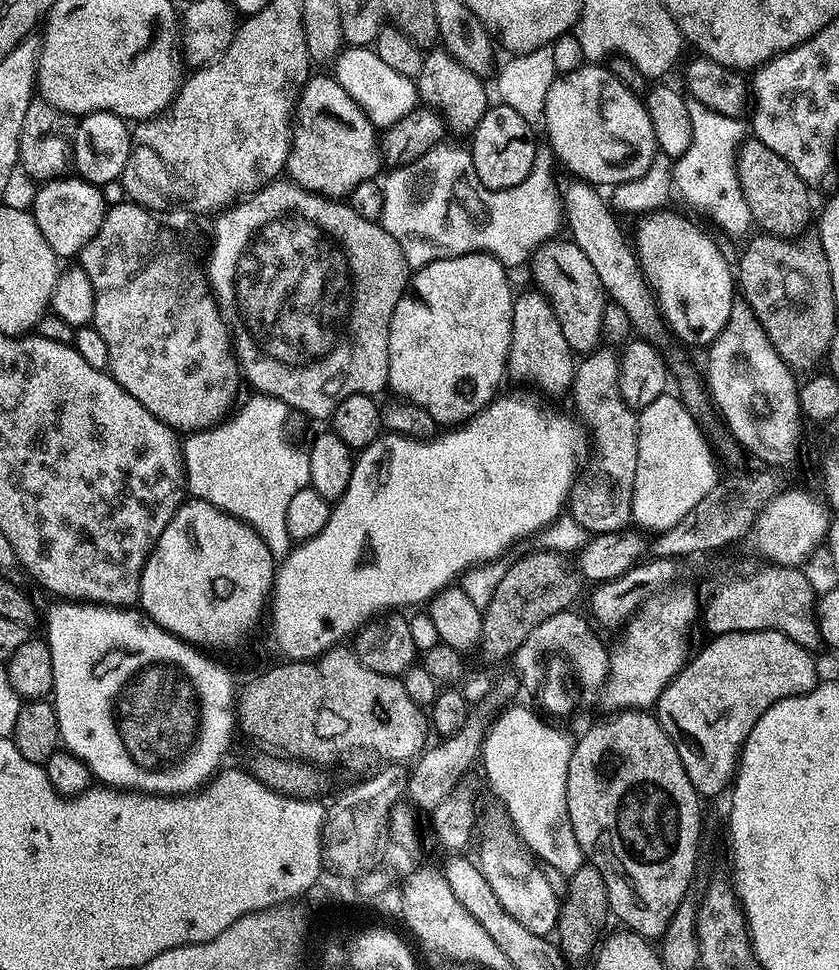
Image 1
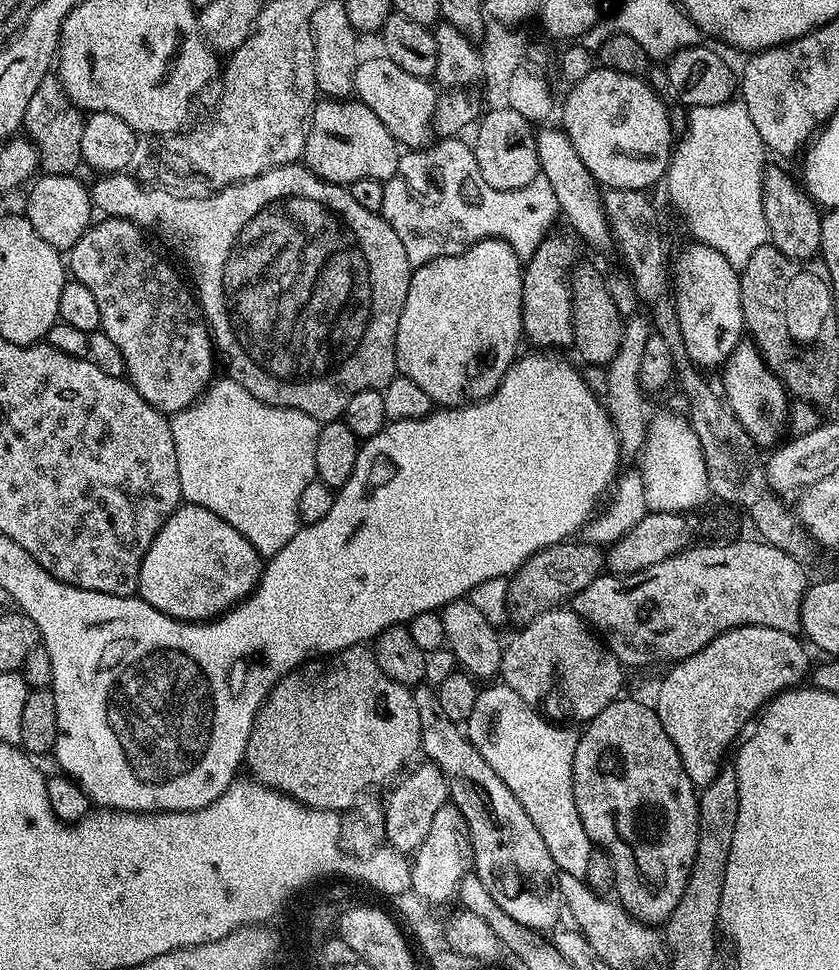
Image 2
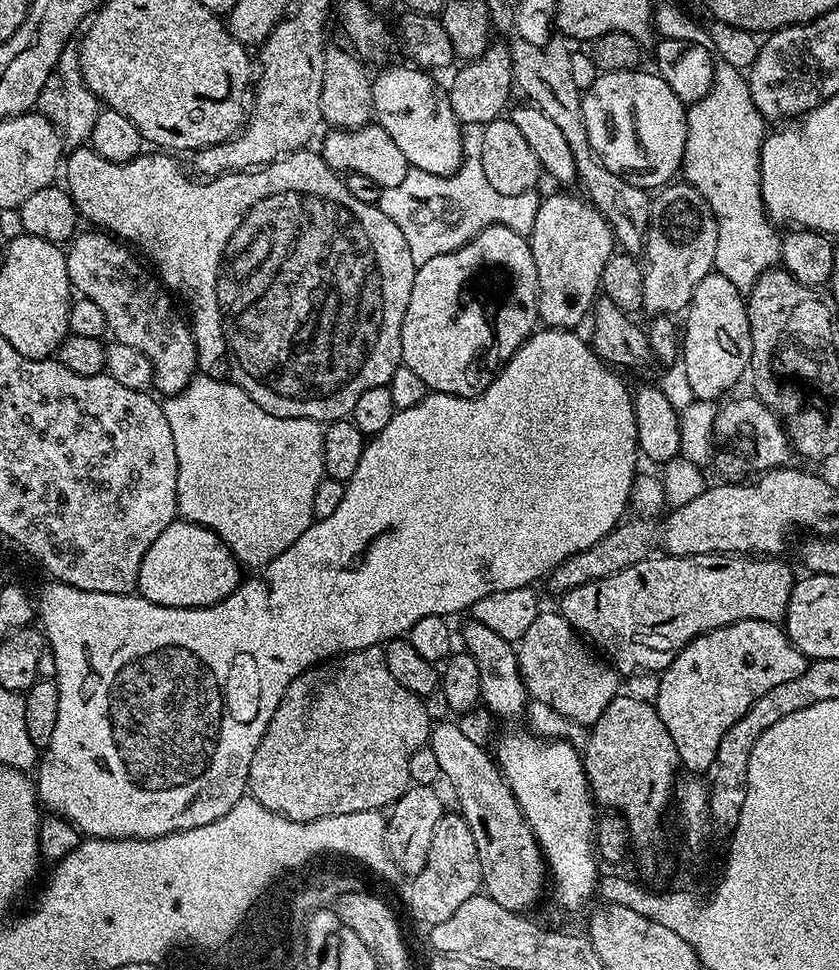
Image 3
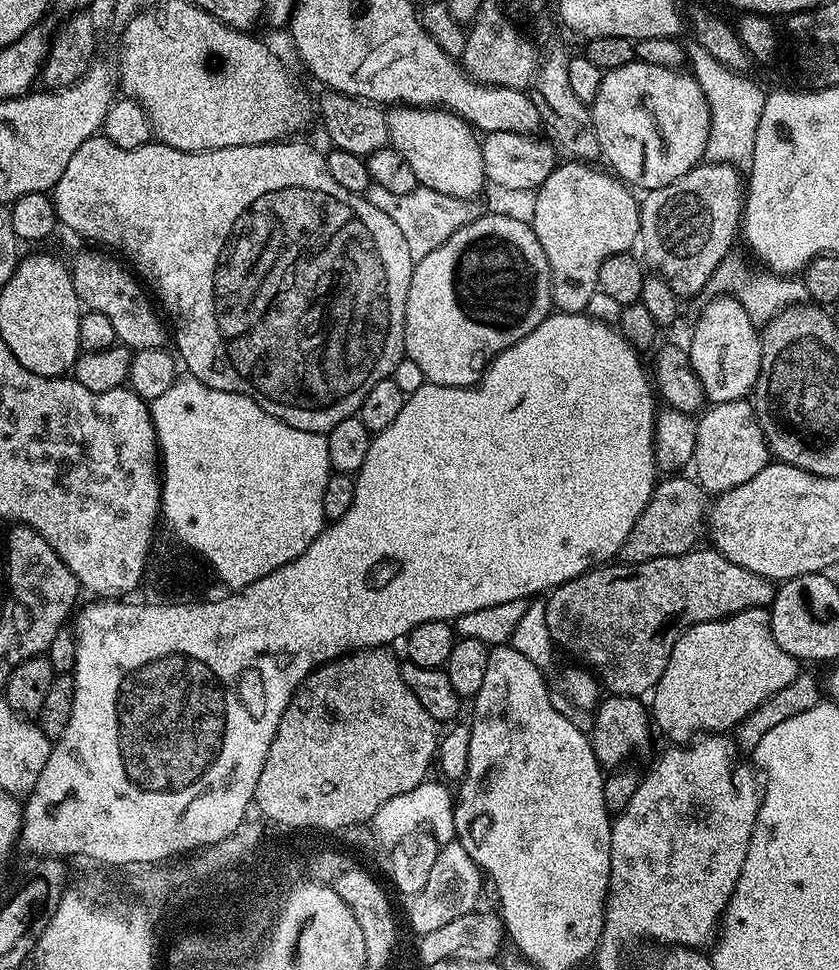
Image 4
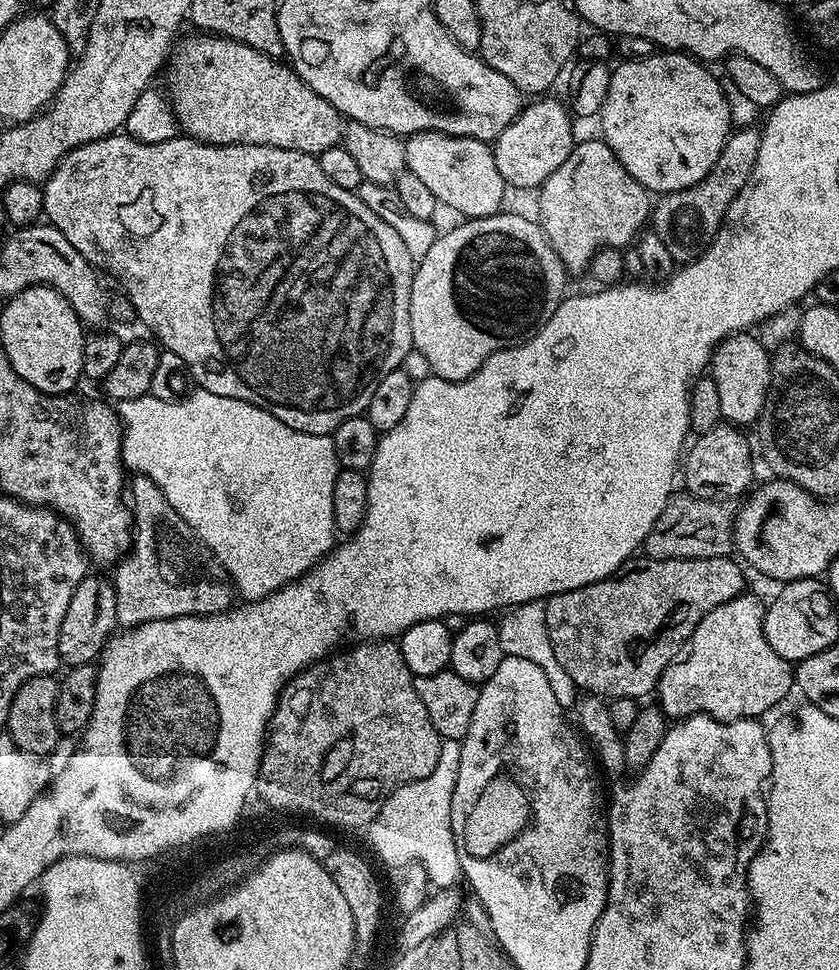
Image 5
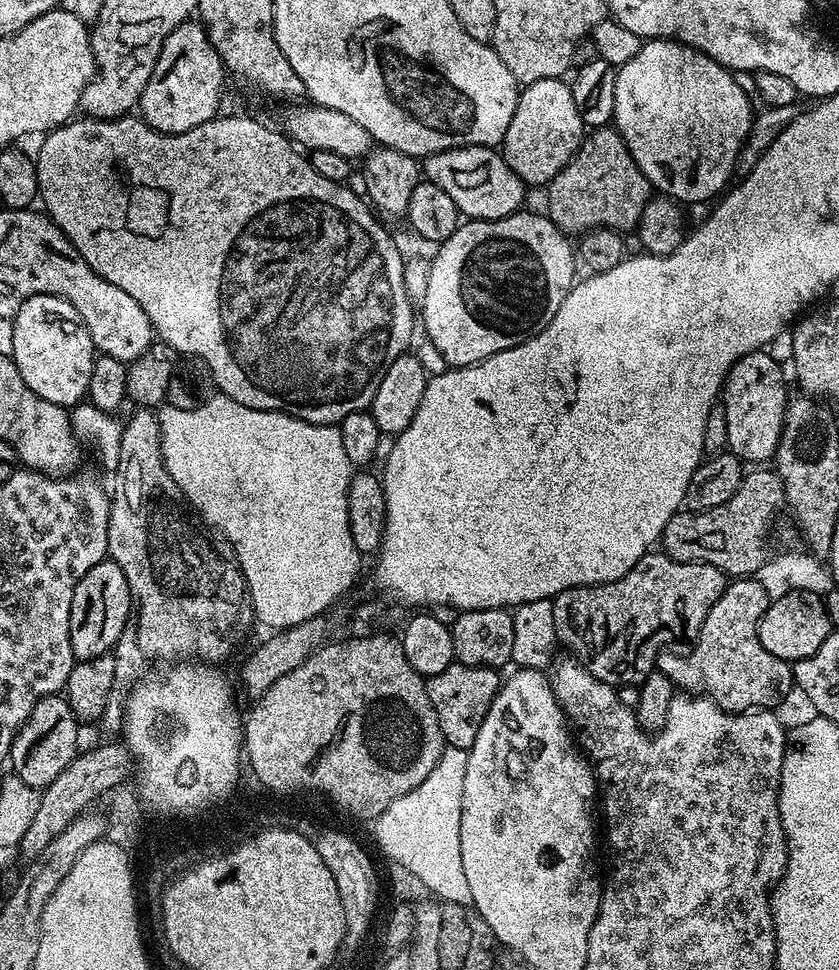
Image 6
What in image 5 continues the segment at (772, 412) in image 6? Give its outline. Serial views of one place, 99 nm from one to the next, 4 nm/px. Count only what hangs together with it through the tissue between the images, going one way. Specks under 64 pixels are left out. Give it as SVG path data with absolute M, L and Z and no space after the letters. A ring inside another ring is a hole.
M737 334L728 336L716 345L716 352L712 355L710 375L714 386L718 386L718 402L722 406L721 417L733 426L755 425L764 413L764 404L768 400L768 393L772 388L772 356L760 345L759 340L752 334Z

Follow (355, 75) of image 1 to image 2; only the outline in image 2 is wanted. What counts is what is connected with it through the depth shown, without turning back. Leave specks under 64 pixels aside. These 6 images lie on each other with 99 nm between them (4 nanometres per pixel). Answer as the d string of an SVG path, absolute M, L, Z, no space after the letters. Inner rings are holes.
M364 58L359 61L356 67L355 99L366 105L405 149L423 149L423 144L434 136L432 115L436 109L437 89L425 77L406 74L402 66L394 66L394 62L387 58L379 59Z

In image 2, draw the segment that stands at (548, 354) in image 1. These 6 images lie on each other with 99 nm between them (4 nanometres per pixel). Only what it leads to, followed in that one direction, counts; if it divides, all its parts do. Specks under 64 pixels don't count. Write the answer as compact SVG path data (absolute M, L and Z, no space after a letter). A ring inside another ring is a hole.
M575 235L545 236L538 250L526 262L522 286L522 326L524 336L540 350L571 349L574 338L574 310L572 309L572 281L570 273L577 265L581 245Z

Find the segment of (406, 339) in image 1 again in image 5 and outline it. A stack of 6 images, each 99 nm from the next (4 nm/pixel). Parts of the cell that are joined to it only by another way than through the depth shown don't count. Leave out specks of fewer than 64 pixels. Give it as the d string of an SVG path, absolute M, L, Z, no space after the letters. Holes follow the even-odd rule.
M501 210L494 216L478 216L465 219L464 224L452 228L449 232L441 231L433 240L430 250L426 250L424 256L419 257L412 273L412 289L410 290L410 330L412 331L412 347L421 352L431 368L431 375L440 376L444 380L465 380L470 378L494 354L503 348L510 348L513 344L523 344L531 337L533 332L539 328L558 310L558 306L564 300L566 289L564 289L564 276L566 269L558 258L558 254L550 246L546 234L540 229L535 219L527 220L524 216L515 216L509 210Z

